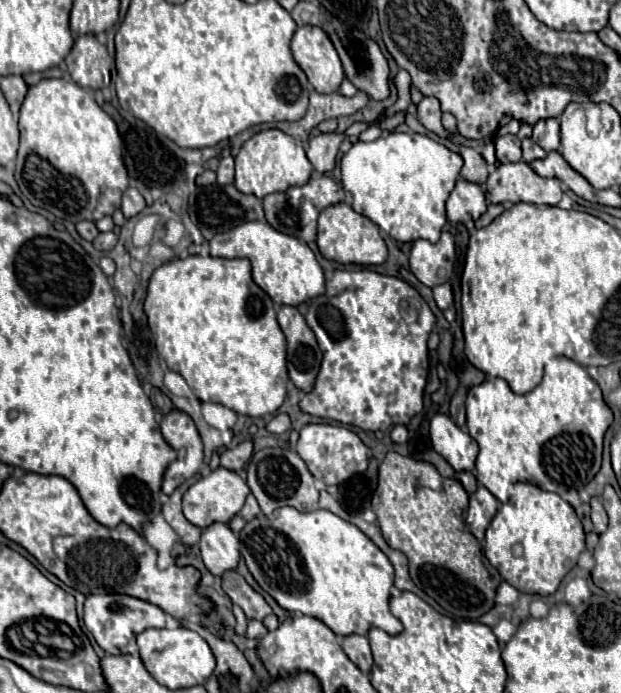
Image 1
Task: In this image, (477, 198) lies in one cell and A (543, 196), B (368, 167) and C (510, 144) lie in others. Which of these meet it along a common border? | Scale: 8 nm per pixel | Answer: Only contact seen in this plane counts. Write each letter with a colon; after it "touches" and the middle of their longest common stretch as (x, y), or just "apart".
A: touches (484, 193)
B: touches (448, 197)
C: apart

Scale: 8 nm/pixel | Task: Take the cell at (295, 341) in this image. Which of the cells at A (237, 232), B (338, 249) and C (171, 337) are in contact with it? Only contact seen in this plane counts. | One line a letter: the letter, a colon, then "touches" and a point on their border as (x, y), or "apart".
A: touches (287, 304)
B: apart
C: touches (285, 344)

